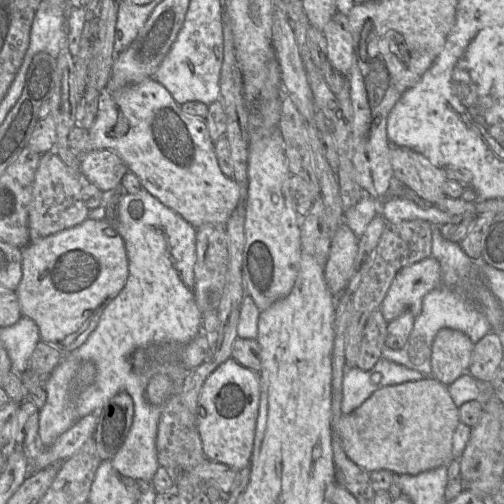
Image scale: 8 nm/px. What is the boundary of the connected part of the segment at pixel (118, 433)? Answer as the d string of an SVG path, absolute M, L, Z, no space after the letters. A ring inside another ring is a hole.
M120 393L112 398L109 403L94 412L98 415L98 424L93 435L97 454L101 462L111 460L123 446L134 419L134 403L127 393Z

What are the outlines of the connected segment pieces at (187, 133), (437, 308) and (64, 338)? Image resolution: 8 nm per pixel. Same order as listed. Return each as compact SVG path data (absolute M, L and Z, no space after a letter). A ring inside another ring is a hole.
M154 77L115 91L104 90L98 101L95 122L88 130L87 143L80 155L92 150L112 150L121 157L128 170L137 175L142 188L196 229L206 224L225 225L233 211L243 205L242 187L222 173L205 119L185 113Z
M433 227L431 256L440 264L442 285L430 291L423 298L421 313L415 318L413 329L404 347L398 350L384 347L382 350L382 358L416 370L425 376L432 375L432 343L441 328L462 331L474 344L492 331L484 314L471 303L462 289L464 282L473 276L479 277L485 284L478 269L479 261L469 258L459 243L445 239L439 227Z
M87 218L74 227L64 229L39 240L34 240L22 248L22 277L15 291L22 316L32 319L38 326L40 339L60 349L63 355L78 349L87 341L89 335L97 327L105 307L120 293L126 284L128 278L128 258L125 251L125 243L117 232L113 236L107 235L105 233L107 226L112 226L112 224L106 219L96 220Z

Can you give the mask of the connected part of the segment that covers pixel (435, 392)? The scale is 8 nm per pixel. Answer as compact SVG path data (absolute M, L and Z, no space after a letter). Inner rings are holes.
M434 377L386 386L375 391L360 407L349 415L342 415L335 425L346 455L369 474L388 470L395 475L418 475L453 460L452 444L455 429L460 422L459 408L448 389Z

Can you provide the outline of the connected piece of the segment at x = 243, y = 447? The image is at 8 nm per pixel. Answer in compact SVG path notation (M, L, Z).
M232 358L205 379L198 396L196 420L206 459L238 472L250 466L260 393L259 374Z

